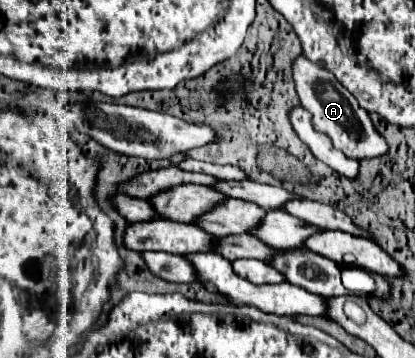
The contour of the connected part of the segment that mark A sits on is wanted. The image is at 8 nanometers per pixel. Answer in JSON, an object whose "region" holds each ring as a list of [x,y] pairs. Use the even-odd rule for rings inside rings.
{"region":[[[298,57],[294,61],[294,83],[300,95],[302,107],[312,115],[314,129],[328,135],[336,149],[340,149],[350,159],[374,159],[388,153],[386,139],[376,131],[366,109],[358,105],[358,101],[338,83],[336,77],[330,75],[324,67],[308,61],[306,57]]]}

